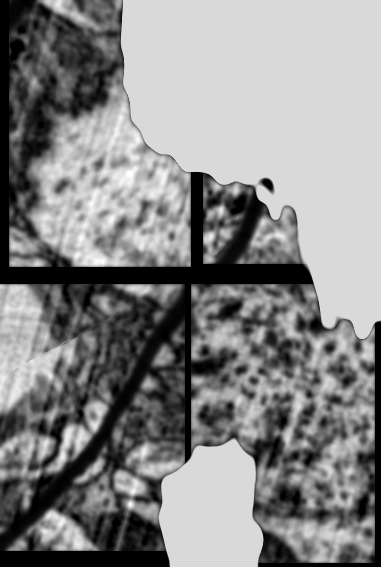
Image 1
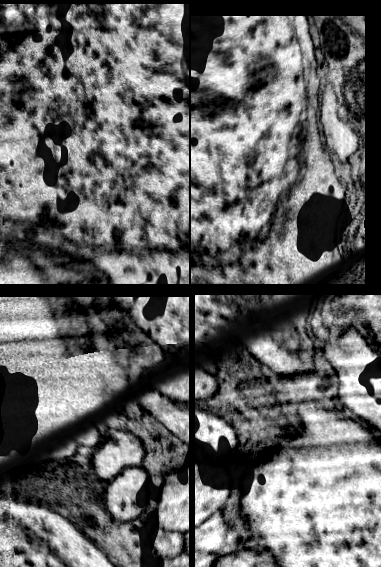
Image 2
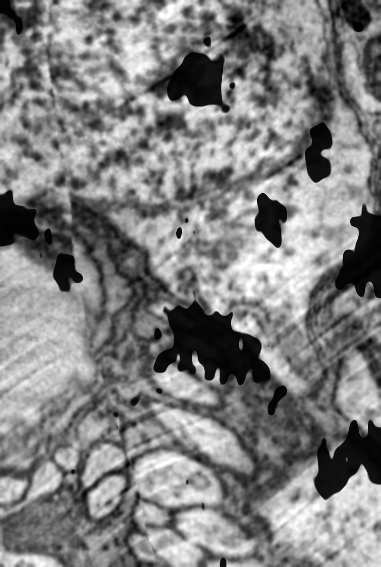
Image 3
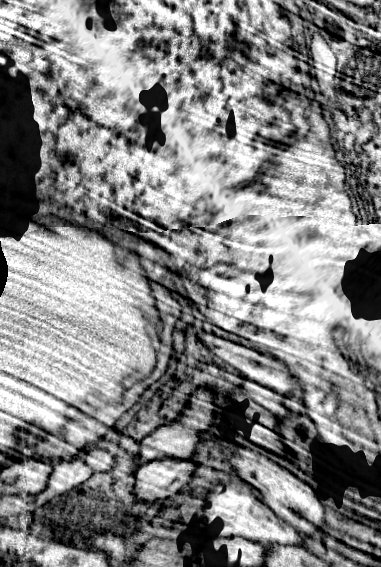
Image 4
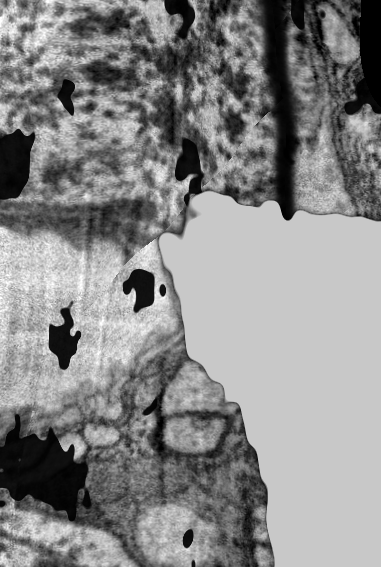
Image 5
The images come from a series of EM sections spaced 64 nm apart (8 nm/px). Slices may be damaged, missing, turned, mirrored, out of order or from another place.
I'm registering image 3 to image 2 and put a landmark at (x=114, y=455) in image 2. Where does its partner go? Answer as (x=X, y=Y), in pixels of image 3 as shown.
(x=91, y=470)

